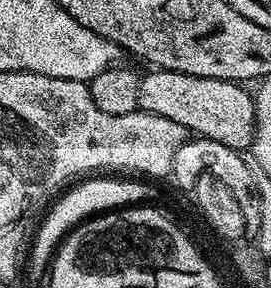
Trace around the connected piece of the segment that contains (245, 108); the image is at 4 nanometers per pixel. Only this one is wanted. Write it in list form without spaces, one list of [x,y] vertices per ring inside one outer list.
[[[158,68],[148,69],[148,74],[145,73],[139,79],[139,109],[145,111],[147,114],[156,114],[157,116],[165,116],[165,120],[174,120],[177,124],[181,124],[190,133],[199,135],[200,137],[217,140],[218,143],[225,144],[226,147],[231,147],[234,150],[244,151],[250,147],[250,144],[255,137],[255,104],[254,97],[246,90],[240,83],[222,81],[219,78],[207,77],[193,77],[188,74],[173,72],[172,70],[161,70]]]

